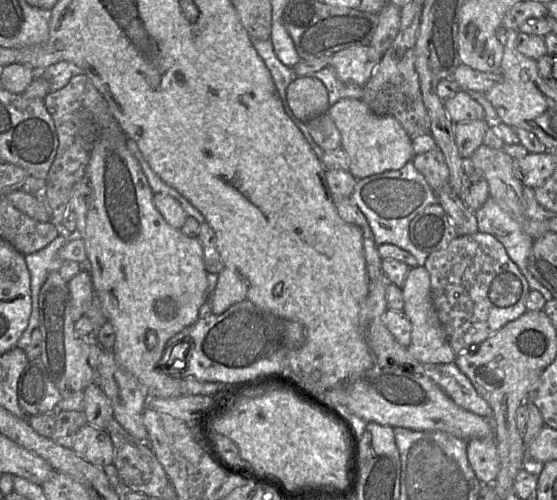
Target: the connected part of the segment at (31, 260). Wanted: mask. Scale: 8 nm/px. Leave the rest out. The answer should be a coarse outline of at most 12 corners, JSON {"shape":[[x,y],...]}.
{"shape":[[58,234],[44,248],[24,255],[30,274],[31,311],[17,341],[25,349],[39,327],[40,289],[59,271],[59,249],[69,236]]}

